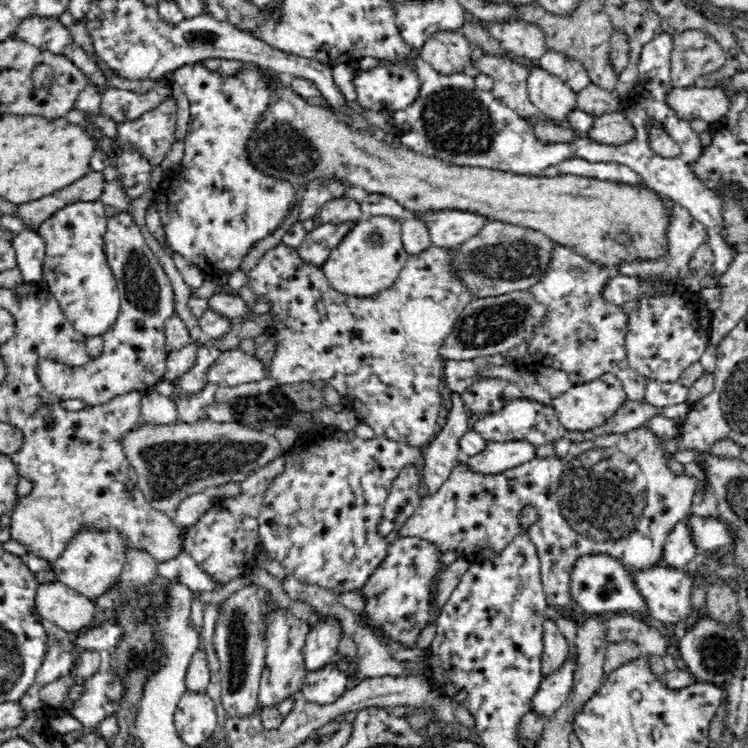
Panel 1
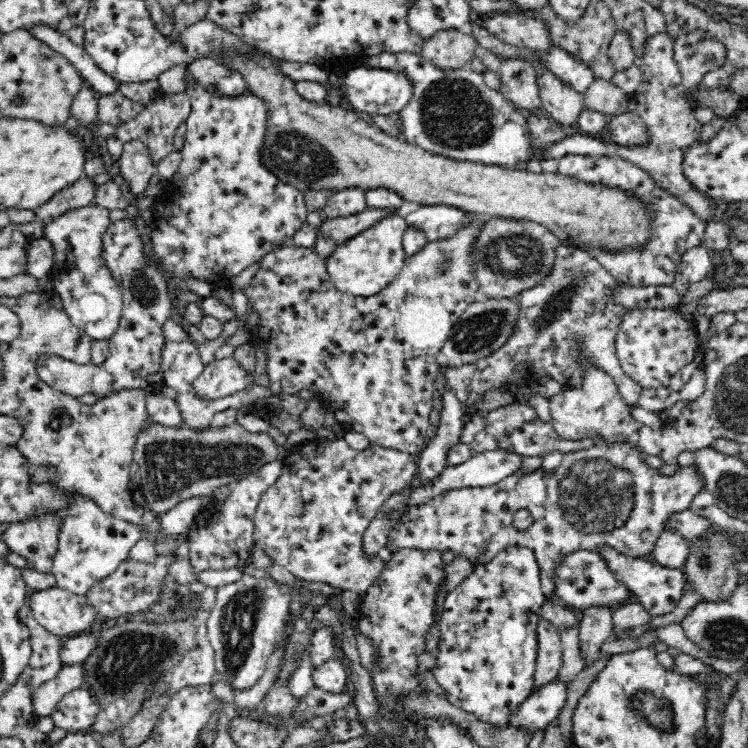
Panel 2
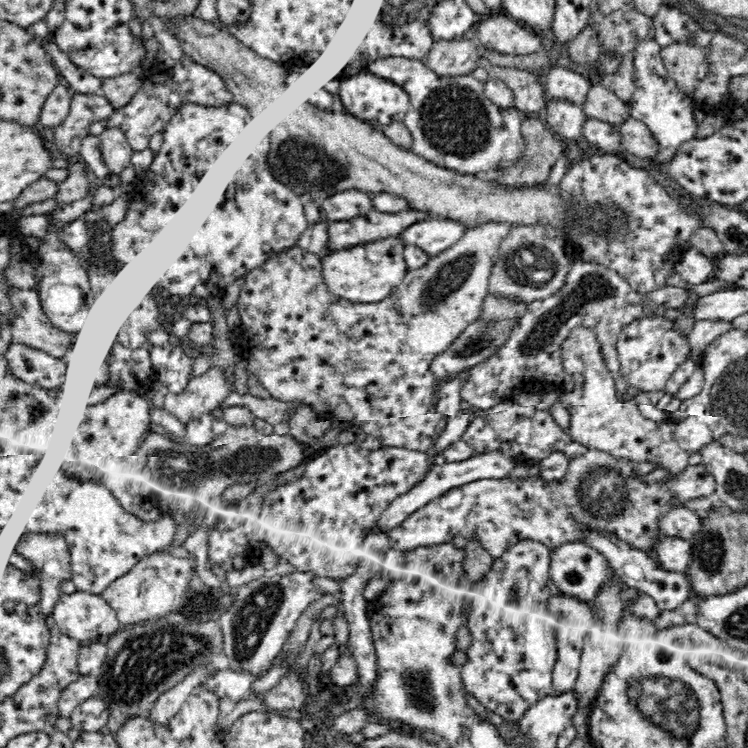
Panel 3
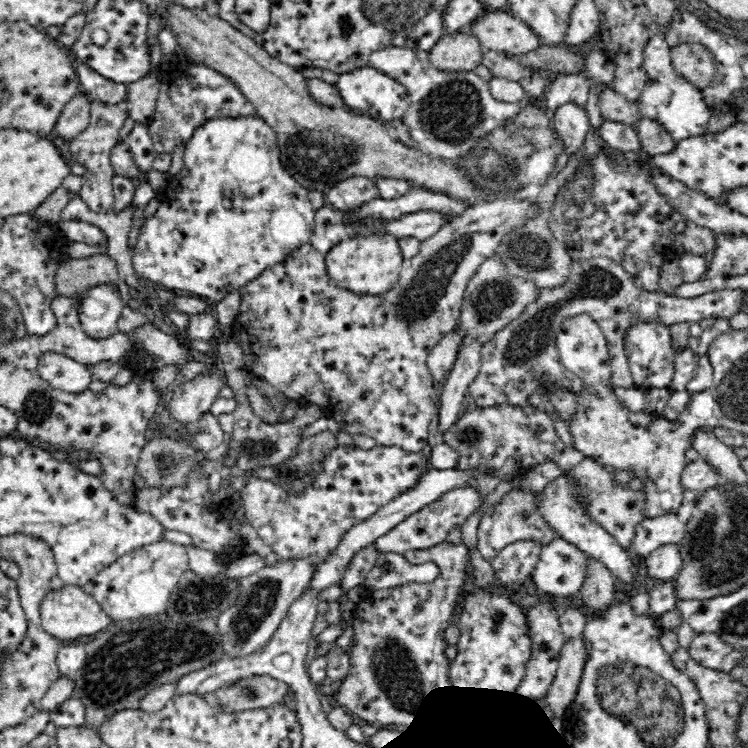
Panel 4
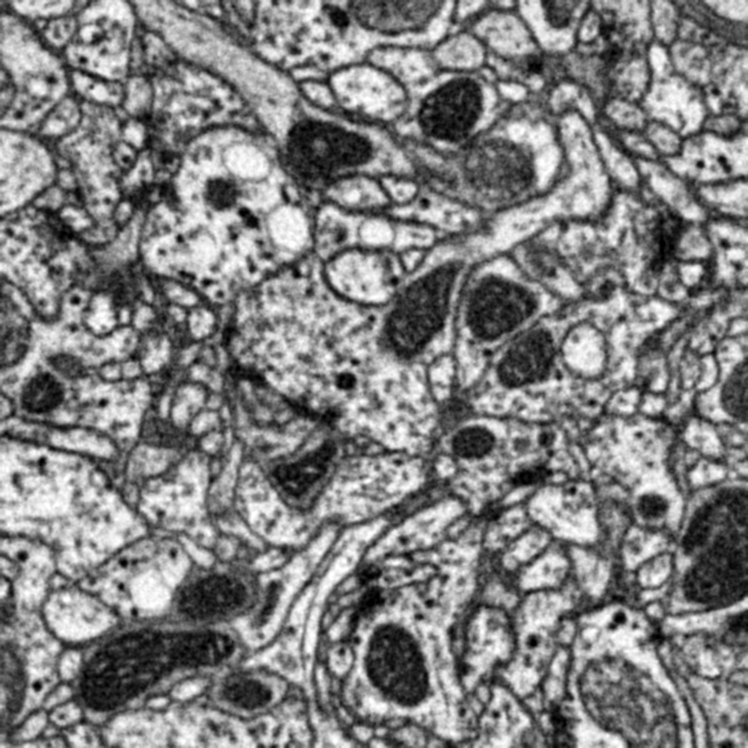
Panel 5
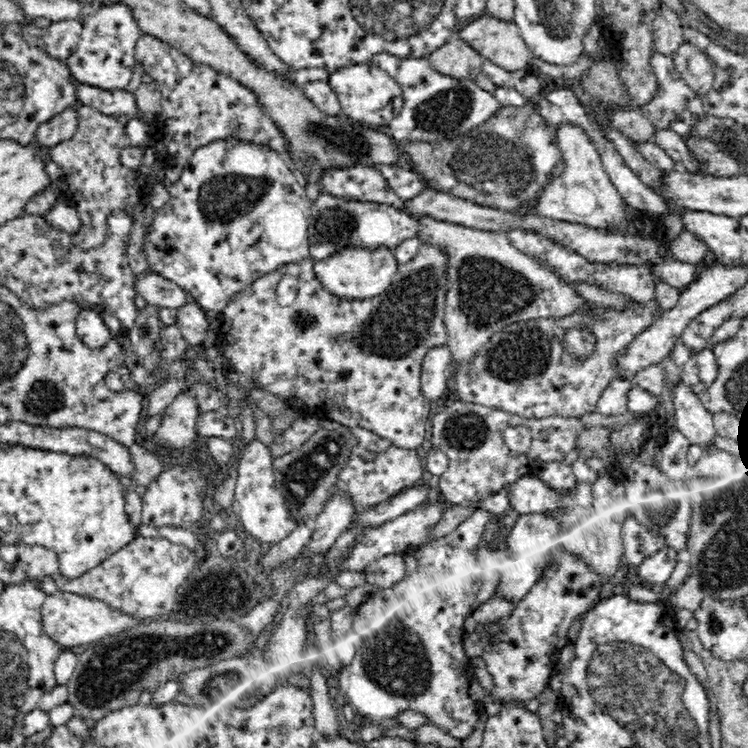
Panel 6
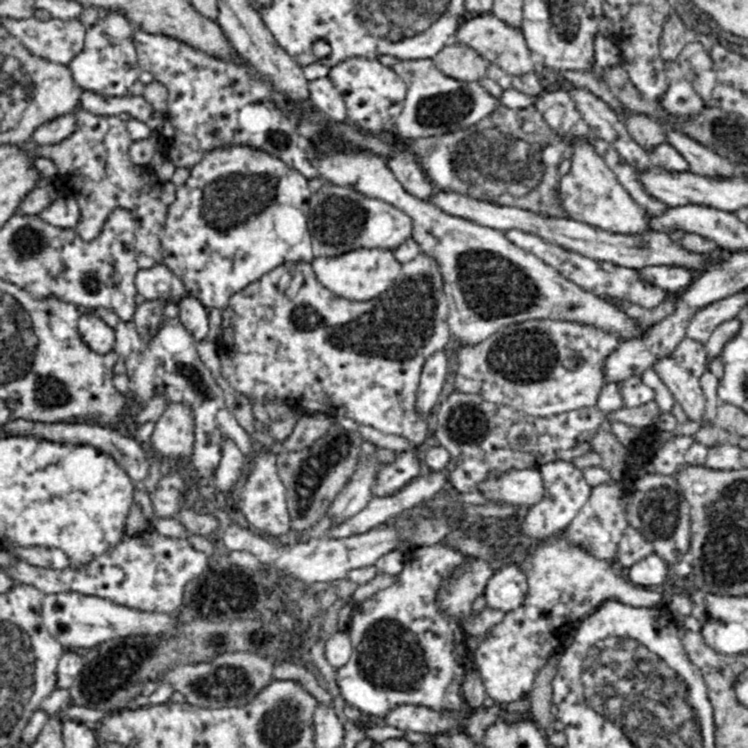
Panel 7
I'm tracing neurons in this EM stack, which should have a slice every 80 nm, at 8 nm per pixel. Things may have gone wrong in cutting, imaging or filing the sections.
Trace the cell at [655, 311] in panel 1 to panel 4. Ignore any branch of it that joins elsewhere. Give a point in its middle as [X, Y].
[651, 355]

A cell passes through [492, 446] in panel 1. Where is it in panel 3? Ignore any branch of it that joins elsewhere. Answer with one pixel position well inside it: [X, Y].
[494, 465]

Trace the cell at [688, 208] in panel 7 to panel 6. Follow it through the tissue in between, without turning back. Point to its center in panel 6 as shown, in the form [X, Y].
[733, 245]

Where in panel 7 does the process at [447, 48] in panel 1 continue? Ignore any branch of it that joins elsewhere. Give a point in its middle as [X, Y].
[457, 61]

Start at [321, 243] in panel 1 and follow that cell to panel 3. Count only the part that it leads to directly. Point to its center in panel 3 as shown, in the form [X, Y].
[342, 235]

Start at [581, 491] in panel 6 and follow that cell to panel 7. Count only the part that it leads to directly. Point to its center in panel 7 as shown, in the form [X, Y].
[518, 487]

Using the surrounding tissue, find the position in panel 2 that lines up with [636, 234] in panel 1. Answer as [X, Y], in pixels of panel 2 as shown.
[631, 237]

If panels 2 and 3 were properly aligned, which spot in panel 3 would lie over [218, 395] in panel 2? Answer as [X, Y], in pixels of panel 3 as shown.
[213, 402]

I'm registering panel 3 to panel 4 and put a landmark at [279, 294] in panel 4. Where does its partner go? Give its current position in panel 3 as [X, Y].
[271, 299]

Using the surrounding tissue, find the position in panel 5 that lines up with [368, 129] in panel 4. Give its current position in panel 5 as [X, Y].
[366, 130]

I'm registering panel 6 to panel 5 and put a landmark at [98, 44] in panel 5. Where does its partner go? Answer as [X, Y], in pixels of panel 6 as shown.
[104, 48]

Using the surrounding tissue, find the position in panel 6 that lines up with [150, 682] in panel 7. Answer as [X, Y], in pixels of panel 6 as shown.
[147, 683]

